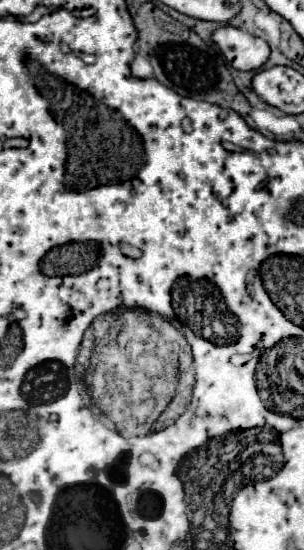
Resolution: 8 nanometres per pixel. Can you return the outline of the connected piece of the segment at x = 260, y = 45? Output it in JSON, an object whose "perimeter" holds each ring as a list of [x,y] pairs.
{"perimeter":[[[217,28],[213,32],[213,42],[219,46],[227,62],[237,70],[255,70],[269,58],[269,44],[263,38],[251,36],[239,28]]]}

